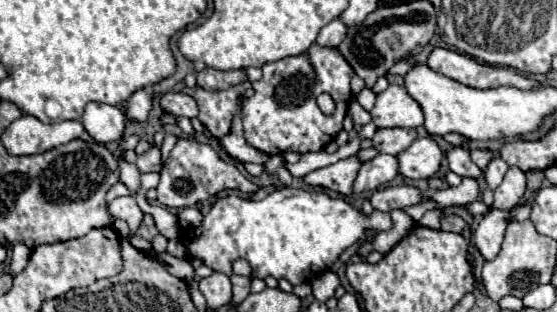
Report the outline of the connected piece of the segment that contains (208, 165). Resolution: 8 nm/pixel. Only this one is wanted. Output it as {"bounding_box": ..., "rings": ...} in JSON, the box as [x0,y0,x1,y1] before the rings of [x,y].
{"bounding_box":[157,138,257,208],"rings":[[[195,138],[179,140],[169,154],[161,170],[161,182],[157,186],[157,200],[167,208],[185,208],[195,206],[197,202],[211,200],[221,190],[237,188],[241,192],[257,192],[257,184],[249,182],[231,162],[225,162],[209,144],[199,144]]]}

